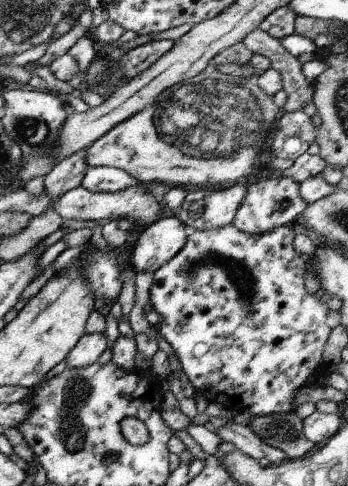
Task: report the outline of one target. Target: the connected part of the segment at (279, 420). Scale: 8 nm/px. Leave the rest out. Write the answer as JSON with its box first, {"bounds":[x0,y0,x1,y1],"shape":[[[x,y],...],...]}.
{"bounds":[248,411,314,459],"shape":[[[295,411],[253,417],[248,428],[259,441],[283,451],[288,459],[301,458],[313,449],[314,444],[303,436],[302,420]]]}

